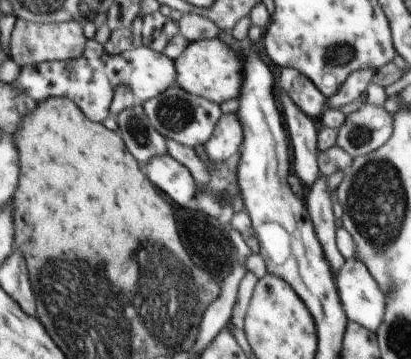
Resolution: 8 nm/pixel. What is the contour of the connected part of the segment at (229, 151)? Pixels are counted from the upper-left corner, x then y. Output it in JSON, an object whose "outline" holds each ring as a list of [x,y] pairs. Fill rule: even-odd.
{"outline":[[[235,113],[222,114],[205,143],[208,160],[217,163],[229,159],[240,151],[244,140],[244,131],[239,116]]]}

